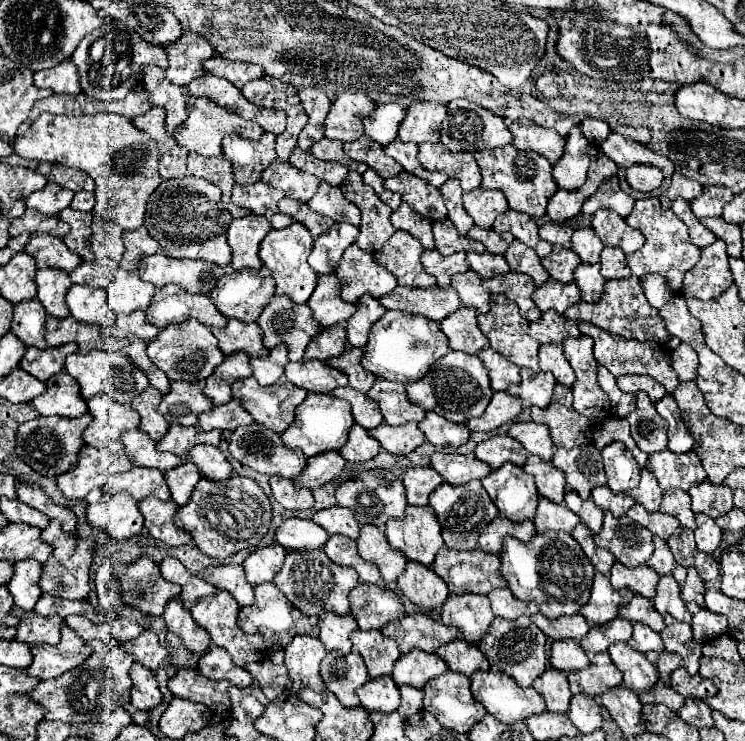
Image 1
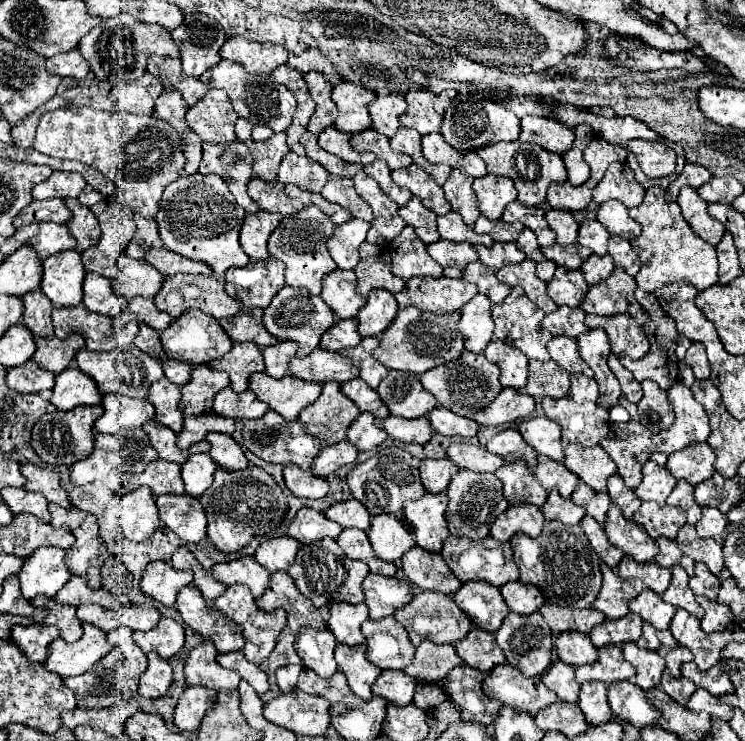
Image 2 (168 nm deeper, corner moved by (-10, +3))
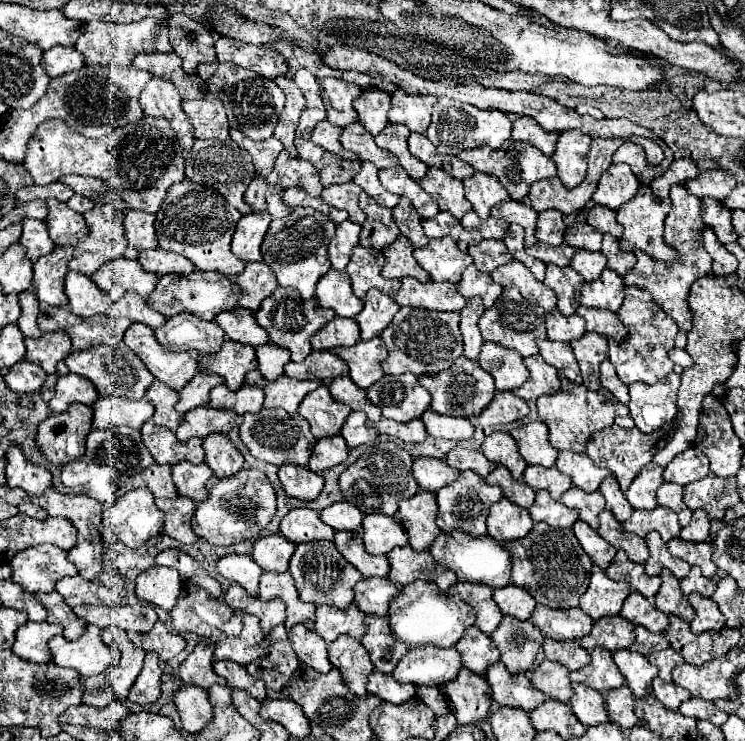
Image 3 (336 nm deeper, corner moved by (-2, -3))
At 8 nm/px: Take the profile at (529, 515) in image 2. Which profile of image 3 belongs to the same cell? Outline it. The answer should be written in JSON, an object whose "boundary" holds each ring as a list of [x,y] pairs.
{"boundary":[[[500,499],[490,507],[490,515],[486,519],[488,535],[496,541],[522,539],[532,529],[532,519],[528,509],[514,505],[508,499]]]}

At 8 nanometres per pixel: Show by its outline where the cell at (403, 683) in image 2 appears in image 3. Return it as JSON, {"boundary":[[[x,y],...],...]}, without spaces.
{"boundary":[[[374,671],[370,675],[366,687],[368,687],[368,693],[380,697],[382,701],[394,703],[394,705],[400,705],[400,703],[408,701],[416,693],[414,685],[398,683],[392,675],[386,675],[386,673],[380,673],[380,671]]]}

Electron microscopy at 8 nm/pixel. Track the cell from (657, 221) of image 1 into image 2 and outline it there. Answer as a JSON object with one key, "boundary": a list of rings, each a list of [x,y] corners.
{"boundary":[[[662,187],[646,189],[642,205],[630,209],[628,213],[642,227],[640,237],[630,241],[632,249],[638,253],[640,263],[642,263],[642,269],[636,277],[636,283],[640,289],[656,291],[662,285],[668,285],[676,279],[688,279],[690,285],[694,285],[698,291],[702,291],[718,281],[716,249],[710,243],[702,241],[690,229],[690,225],[684,221],[682,213],[680,213],[678,203],[666,201]]]}

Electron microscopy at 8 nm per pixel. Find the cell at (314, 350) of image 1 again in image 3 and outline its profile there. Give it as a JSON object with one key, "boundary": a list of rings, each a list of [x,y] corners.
{"boundary":[[[336,317],[332,323],[322,327],[312,337],[312,349],[316,351],[332,351],[336,347],[350,347],[360,339],[360,329],[356,319],[342,319]]]}

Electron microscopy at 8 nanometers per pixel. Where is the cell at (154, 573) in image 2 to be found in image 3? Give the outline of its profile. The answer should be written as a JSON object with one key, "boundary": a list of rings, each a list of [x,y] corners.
{"boundary":[[[152,565],[148,571],[140,573],[136,579],[136,597],[148,601],[164,611],[170,611],[176,605],[180,593],[180,577],[172,567]]]}

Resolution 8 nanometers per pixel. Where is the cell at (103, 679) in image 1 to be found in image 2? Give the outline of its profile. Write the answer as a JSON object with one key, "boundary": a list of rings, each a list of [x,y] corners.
{"boundary":[[[112,645],[112,649],[104,655],[102,661],[98,661],[98,665],[94,665],[94,669],[90,669],[82,675],[76,675],[76,677],[68,677],[68,679],[64,679],[64,683],[70,689],[74,689],[76,697],[78,697],[78,707],[82,707],[82,709],[100,709],[102,707],[104,709],[104,707],[118,705],[118,701],[130,701],[136,695],[138,679],[146,671],[146,665],[148,665],[146,653],[142,653],[140,647]]]}

